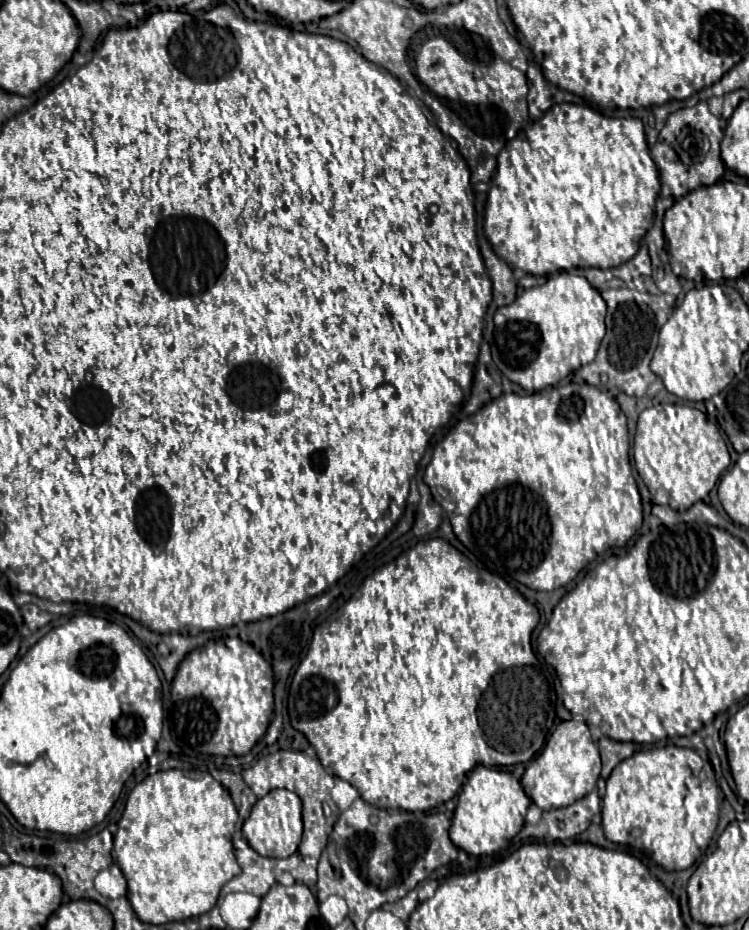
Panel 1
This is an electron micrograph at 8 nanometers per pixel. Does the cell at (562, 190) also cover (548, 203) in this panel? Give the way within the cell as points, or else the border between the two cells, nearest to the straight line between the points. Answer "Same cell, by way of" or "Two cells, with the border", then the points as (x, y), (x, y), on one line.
Same cell, by way of (550, 193)

